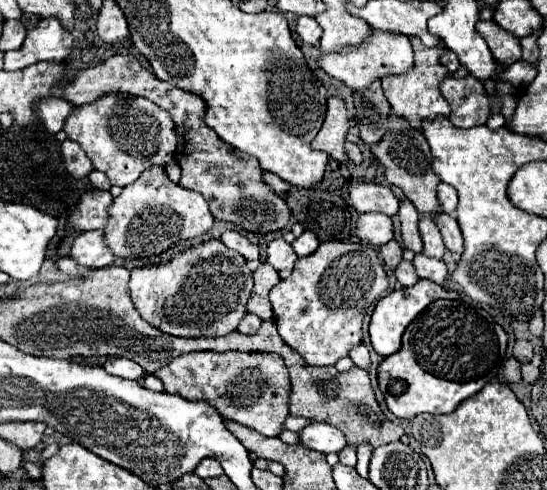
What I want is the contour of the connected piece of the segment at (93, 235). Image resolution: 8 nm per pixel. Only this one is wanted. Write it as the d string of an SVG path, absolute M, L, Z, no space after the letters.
M90 230L76 237L71 247L70 257L79 265L88 265L94 269L110 265L116 255L106 247L102 230Z

